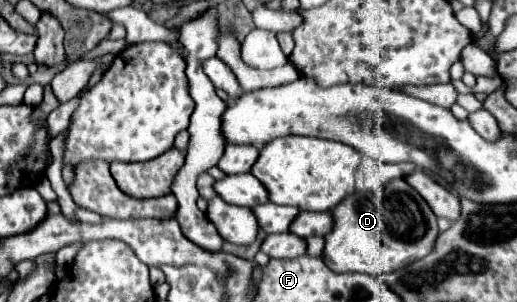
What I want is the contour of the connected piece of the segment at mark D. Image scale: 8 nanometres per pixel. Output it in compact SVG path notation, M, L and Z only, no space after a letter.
M406 180L388 182L382 200L374 192L354 192L332 210L332 216L334 232L324 236L326 246L322 260L334 272L366 272L382 276L426 256L438 238L434 212L426 200L406 184Z

